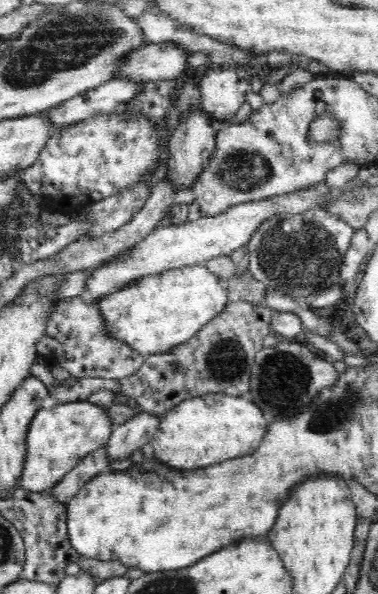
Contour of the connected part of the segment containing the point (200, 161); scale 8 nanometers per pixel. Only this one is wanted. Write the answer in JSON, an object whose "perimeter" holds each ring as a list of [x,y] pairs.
{"perimeter":[[[204,110],[192,112],[183,117],[181,126],[178,126],[177,132],[169,138],[170,156],[166,160],[168,173],[165,181],[176,193],[182,188],[192,188],[194,182],[200,178],[200,174],[206,171],[214,152],[215,136],[216,132],[212,129],[212,123],[208,121],[208,113],[204,113]]]}

